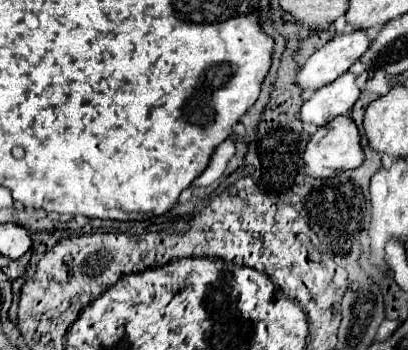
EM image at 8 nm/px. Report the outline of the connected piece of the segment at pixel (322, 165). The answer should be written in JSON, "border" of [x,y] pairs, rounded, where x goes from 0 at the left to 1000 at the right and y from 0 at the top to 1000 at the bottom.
{"border":[[[855,331],[811,343],[797,366],[782,366],[752,406],[748,434],[748,497],[762,509],[816,509],[831,491],[870,486],[890,463],[890,423],[885,423],[885,383]]]}

